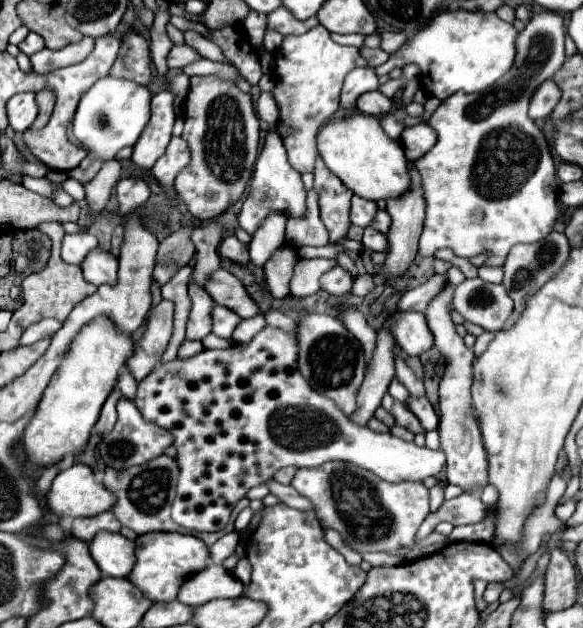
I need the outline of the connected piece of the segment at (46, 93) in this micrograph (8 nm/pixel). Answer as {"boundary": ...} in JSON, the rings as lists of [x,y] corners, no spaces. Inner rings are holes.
{"boundary":[[[40,90],[40,92],[36,92],[38,118],[34,120],[34,126],[32,128],[42,128],[50,120],[50,114],[54,110],[54,102],[56,102],[56,96],[54,96],[52,90]]]}

